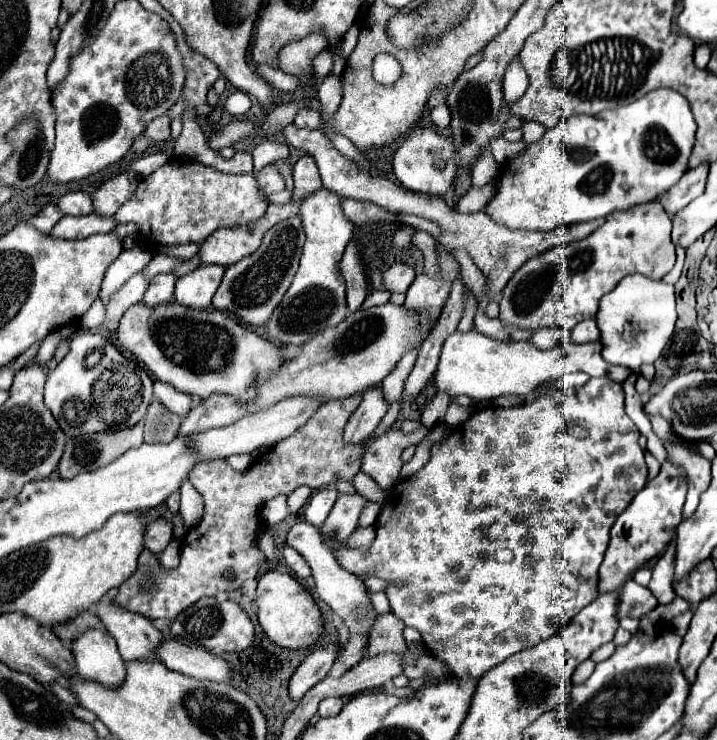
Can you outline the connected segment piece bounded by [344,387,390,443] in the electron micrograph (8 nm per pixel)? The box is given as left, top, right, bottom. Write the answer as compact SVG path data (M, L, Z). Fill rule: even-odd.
M372 387L366 389L362 393L362 403L360 407L354 411L354 415L350 417L348 425L346 425L346 441L364 441L366 437L370 437L378 425L378 421L386 415L390 403L384 399L384 393L380 387Z

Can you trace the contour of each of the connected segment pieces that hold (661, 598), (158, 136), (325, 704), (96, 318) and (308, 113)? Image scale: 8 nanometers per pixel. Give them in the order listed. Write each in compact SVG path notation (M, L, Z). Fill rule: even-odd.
M674 541L666 547L666 553L662 553L662 555L664 557L660 557L652 569L652 579L648 583L648 589L652 589L652 593L660 605L668 605L676 599L676 593L674 593L672 581L670 581L670 561L674 559Z
M166 115L156 117L148 127L146 127L146 137L152 141L164 141L170 137L170 119Z
M334 697L334 699L324 699L322 703L320 703L320 717L330 717L330 715L338 715L338 711L342 709L342 705L344 705L344 701L342 699L338 699L338 697Z
M96 297L96 301L92 303L92 307L86 311L86 315L80 317L80 329L98 329L104 321L104 303L100 297Z
M302 109L298 113L298 117L294 119L294 125L308 127L308 129L320 129L322 127L322 115L320 115L320 111L314 111L314 109Z

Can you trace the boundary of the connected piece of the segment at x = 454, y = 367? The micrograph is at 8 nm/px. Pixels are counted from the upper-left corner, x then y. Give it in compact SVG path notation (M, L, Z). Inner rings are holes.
M473 329L466 333L455 331L444 341L440 351L440 361L434 373L434 387L448 393L450 397L468 395L474 401L496 399L504 395L528 395L542 383L558 381L566 373L582 371L590 377L608 377L612 381L624 383L630 373L620 365L612 365L602 357L602 345L598 341L586 345L572 345L572 351L564 355L561 345L550 351L542 351L531 342L534 331L527 330L527 341L508 341L492 338Z

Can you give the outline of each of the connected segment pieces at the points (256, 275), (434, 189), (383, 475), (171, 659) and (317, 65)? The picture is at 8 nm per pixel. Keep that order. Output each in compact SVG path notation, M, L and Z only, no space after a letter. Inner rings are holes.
M290 217L276 223L272 229L266 231L262 245L252 255L226 269L224 279L212 299L212 305L220 311L236 313L244 323L264 325L270 319L270 313L274 313L274 309L282 301L296 275L304 241L306 237L300 217Z
M416 127L408 133L406 141L400 145L400 149L394 155L394 173L398 181L416 193L430 193L430 195L444 195L458 171L458 153L450 139L440 137L434 129L428 127Z
M421 425L412 434L404 434L398 429L390 429L382 437L376 437L362 459L362 471L370 475L382 489L390 489L400 475L400 455L409 446L417 446L427 435L428 428Z
M166 639L156 649L156 655L168 669L184 673L188 677L208 679L218 683L232 681L232 665L226 659L212 655L206 649L194 649L174 639Z
M330 49L318 53L318 57L314 59L314 77L326 77L332 71L332 63L334 63L334 55Z

